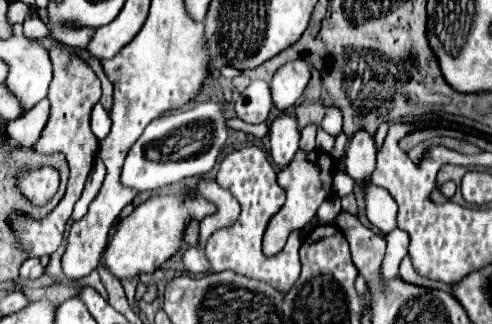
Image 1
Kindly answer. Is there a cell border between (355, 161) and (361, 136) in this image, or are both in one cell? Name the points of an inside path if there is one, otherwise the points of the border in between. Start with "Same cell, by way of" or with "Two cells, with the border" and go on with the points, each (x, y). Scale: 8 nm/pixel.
Same cell, by way of (355, 144)

